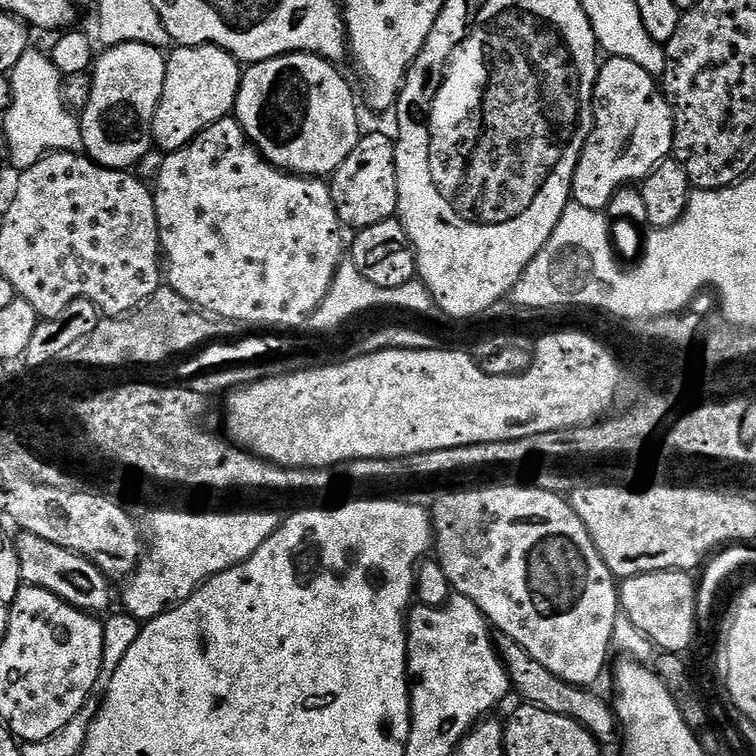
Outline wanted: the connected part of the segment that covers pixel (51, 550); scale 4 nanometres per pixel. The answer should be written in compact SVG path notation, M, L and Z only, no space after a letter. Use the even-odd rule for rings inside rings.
M17 531L14 536L18 552L18 566L22 568L22 581L27 587L50 590L50 594L58 594L70 606L83 612L93 614L107 613L108 599L112 592L108 589L109 577L105 576L98 566L88 561L86 556L66 550L62 546L54 546L54 542L46 542L46 538L38 538L38 534Z

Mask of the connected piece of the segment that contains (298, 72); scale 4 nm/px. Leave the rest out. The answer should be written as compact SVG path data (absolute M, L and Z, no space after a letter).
M291 52L285 56L278 58L270 58L263 60L257 64L245 67L240 78L240 89L238 90L238 98L234 109L235 119L240 121L240 125L244 128L244 133L248 135L250 143L252 143L256 151L281 172L290 172L297 176L306 176L309 178L328 178L335 172L338 166L342 166L342 162L346 162L346 158L350 154L350 150L354 150L354 146L362 135L360 129L360 120L356 117L356 100L358 104L358 96L352 93L350 85L344 81L344 76L339 72L337 65L331 60L323 60L320 56L316 56L312 52Z

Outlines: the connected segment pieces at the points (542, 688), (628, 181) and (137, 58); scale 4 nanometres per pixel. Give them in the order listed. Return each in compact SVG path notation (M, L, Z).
M496 632L494 643L496 655L499 656L508 675L511 691L515 695L517 692L523 703L533 704L542 710L550 710L554 714L562 714L566 718L574 718L574 722L584 726L596 740L601 742L607 742L615 732L617 735L618 721L613 705L609 701L607 704L602 697L595 696L587 687L566 682L558 678L558 674L550 674L550 670L546 670L546 666L542 666L538 658L530 658L530 654L526 654L526 650L522 650L522 646L514 642L514 638Z
M620 56L605 61L605 64L603 61L599 65L596 73L592 95L592 132L584 144L572 179L572 200L593 210L607 209L619 188L643 182L663 160L669 159L673 155L672 135L676 129L676 119L672 116L668 97L664 95L657 77Z
M130 42L129 44L115 44L113 48L104 48L103 51L95 57L94 67L91 69L90 77L92 76L92 89L88 92L88 101L84 104L84 113L79 113L78 119L80 122L80 133L82 134L82 148L89 160L96 164L101 164L103 168L119 168L121 170L135 169L135 164L147 154L148 151L153 151L154 141L152 138L152 123L154 122L154 114L158 110L158 102L162 98L162 86L166 86L166 66L168 61L165 53L161 49L154 46L146 46L138 42Z

